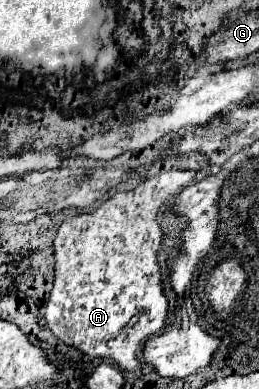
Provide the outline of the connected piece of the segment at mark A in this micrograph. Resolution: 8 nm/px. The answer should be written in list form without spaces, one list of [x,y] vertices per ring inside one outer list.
[[[165,171],[145,179],[139,187],[115,193],[105,203],[69,215],[55,235],[55,285],[47,301],[47,325],[63,343],[89,357],[101,357],[125,371],[139,371],[137,351],[147,335],[163,331],[167,299],[157,265],[157,249],[163,241],[159,217],[163,205],[199,173]]]

